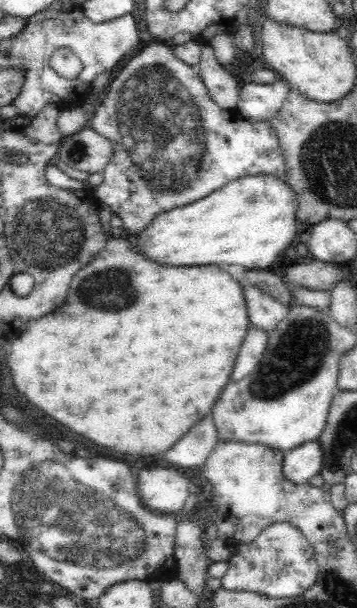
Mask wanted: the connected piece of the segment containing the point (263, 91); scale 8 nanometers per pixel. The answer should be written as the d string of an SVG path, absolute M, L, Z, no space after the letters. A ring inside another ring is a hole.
M282 78L267 85L247 83L240 90L236 110L251 123L267 121L279 112L290 90Z

